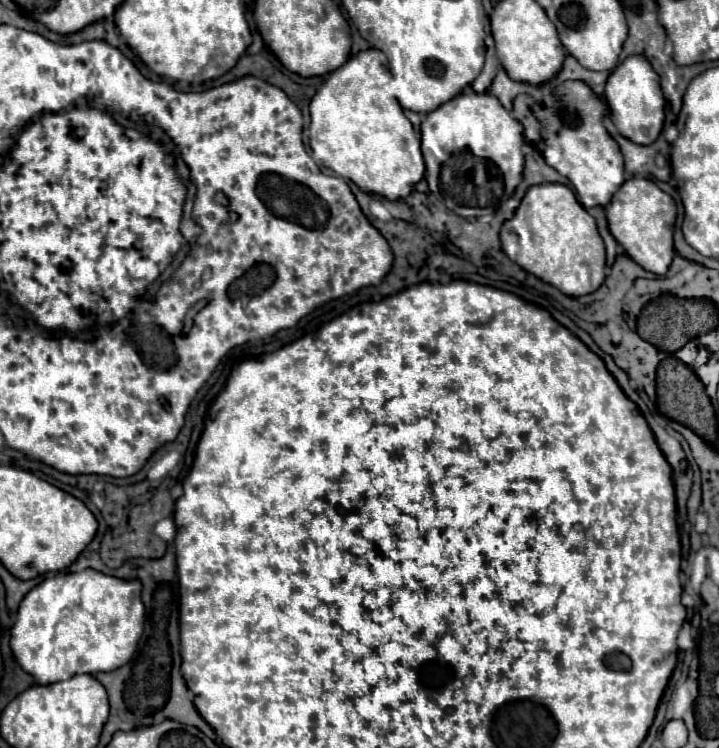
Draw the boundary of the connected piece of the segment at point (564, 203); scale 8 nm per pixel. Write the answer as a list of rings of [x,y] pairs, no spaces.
[[[546,183],[546,185],[534,185],[528,189],[524,195],[520,207],[516,209],[514,217],[502,225],[500,231],[500,241],[504,253],[518,263],[524,271],[536,275],[538,279],[554,285],[560,289],[564,295],[570,297],[582,297],[588,293],[594,293],[602,283],[604,283],[604,267],[606,267],[606,257],[604,257],[604,241],[598,235],[596,221],[588,211],[578,203],[574,191],[566,185],[558,183]]]

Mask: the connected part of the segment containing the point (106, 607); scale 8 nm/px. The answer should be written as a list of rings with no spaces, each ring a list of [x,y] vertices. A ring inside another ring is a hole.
[[[94,569],[56,575],[36,585],[20,603],[18,621],[12,627],[10,647],[16,661],[38,685],[70,679],[78,673],[114,671],[138,651],[143,633],[145,608],[140,599],[142,583],[124,581]],[[90,633],[90,649],[86,649]]]

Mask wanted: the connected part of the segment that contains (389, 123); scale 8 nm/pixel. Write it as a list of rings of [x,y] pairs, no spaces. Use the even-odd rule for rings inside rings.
[[[366,49],[366,51],[360,51],[358,55],[354,55],[354,57],[350,57],[348,61],[346,61],[346,65],[342,65],[342,67],[338,67],[336,71],[332,71],[328,77],[326,77],[326,81],[324,81],[324,85],[318,89],[318,93],[314,95],[314,99],[310,101],[310,115],[312,115],[312,123],[310,123],[310,149],[312,149],[312,155],[314,155],[314,159],[316,161],[320,161],[322,165],[326,165],[332,173],[336,173],[336,175],[342,175],[342,177],[346,177],[348,181],[352,181],[352,183],[356,183],[362,191],[368,191],[368,193],[376,193],[376,195],[382,195],[382,197],[386,197],[386,199],[390,199],[390,201],[398,201],[398,199],[404,199],[404,197],[408,197],[410,195],[410,191],[414,189],[414,185],[424,177],[424,159],[422,159],[422,153],[420,153],[420,136],[412,126],[412,123],[406,119],[406,115],[402,113],[402,107],[400,107],[400,103],[396,101],[396,97],[394,97],[394,84],[390,84],[390,79],[392,79],[392,73],[390,73],[390,69],[388,69],[388,61],[386,61],[386,55],[382,53],[382,51],[378,51],[378,49]]]

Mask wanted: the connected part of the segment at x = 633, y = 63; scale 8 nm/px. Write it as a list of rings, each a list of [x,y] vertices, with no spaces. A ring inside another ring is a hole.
[[[628,55],[608,77],[604,99],[610,107],[610,119],[618,133],[638,145],[650,145],[658,139],[664,123],[664,95],[658,75],[644,55]]]

